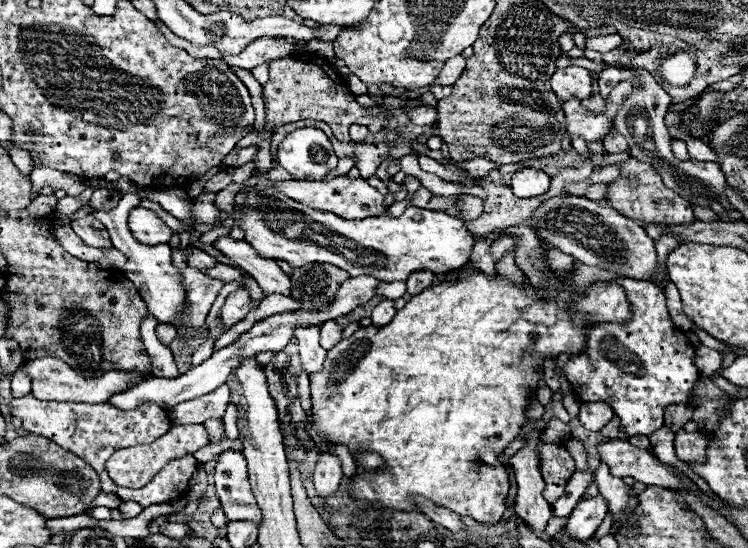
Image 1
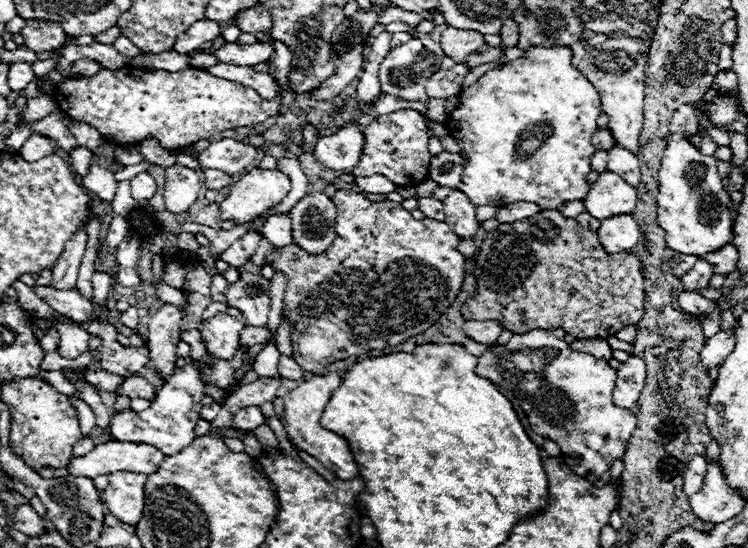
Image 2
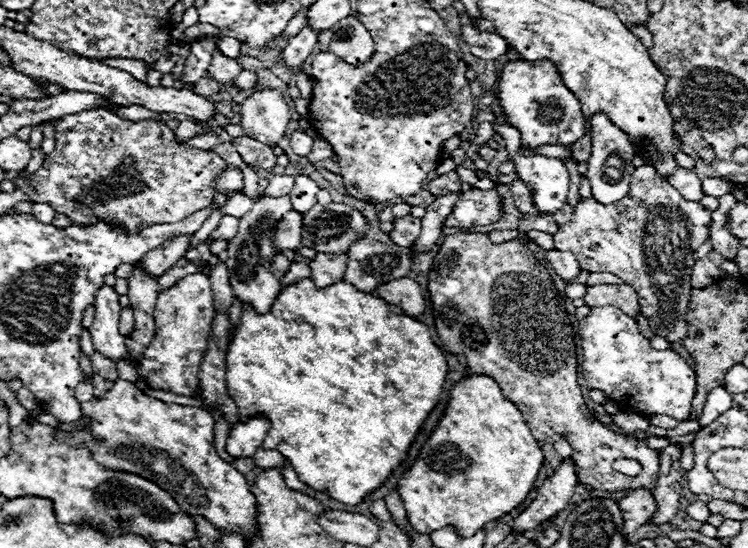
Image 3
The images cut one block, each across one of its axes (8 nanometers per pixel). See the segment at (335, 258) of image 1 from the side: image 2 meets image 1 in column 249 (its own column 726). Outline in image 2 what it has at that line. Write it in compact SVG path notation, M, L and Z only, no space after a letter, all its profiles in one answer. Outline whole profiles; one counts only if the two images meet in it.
M672 134L658 170L658 224L666 230L668 248L682 254L704 256L732 242L730 196L722 186L714 156L702 156L686 136Z

